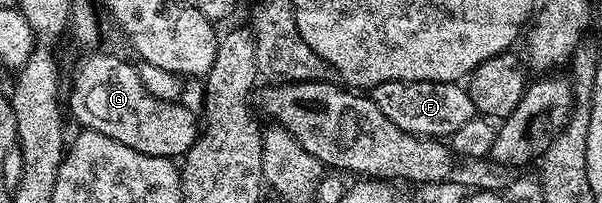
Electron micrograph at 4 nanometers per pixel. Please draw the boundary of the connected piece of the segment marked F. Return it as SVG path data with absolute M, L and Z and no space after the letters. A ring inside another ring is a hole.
M391 81L378 83L370 90L372 102L402 131L415 137L448 139L458 127L470 123L478 114L467 88L454 81Z

